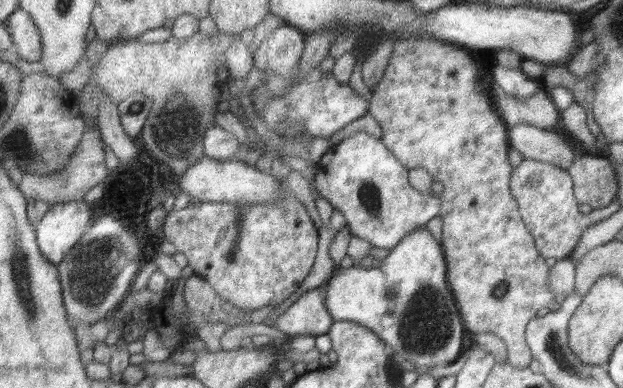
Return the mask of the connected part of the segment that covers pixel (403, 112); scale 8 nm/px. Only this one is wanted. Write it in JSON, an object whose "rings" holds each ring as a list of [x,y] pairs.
{"rings":[[[407,36],[407,38],[399,38],[394,40],[394,48],[389,58],[389,62],[383,78],[372,89],[372,98],[370,99],[369,114],[371,114],[382,127],[383,137],[381,142],[388,147],[393,153],[393,156],[404,165],[408,170],[422,168],[429,173],[429,176],[445,186],[443,194],[440,196],[442,203],[440,206],[439,216],[442,220],[442,237],[441,243],[446,257],[447,280],[456,299],[457,307],[460,311],[460,316],[464,321],[464,325],[472,333],[493,333],[500,337],[508,349],[508,361],[519,369],[530,367],[533,361],[532,353],[526,342],[525,331],[527,323],[537,315],[537,311],[542,307],[556,307],[554,292],[549,286],[549,271],[551,268],[547,266],[547,261],[537,250],[535,246],[535,238],[527,229],[522,221],[519,205],[515,196],[510,189],[511,175],[514,168],[509,162],[510,140],[507,136],[508,125],[503,121],[503,118],[497,114],[497,106],[493,102],[493,94],[491,88],[485,87],[483,81],[479,78],[481,75],[481,67],[477,65],[477,61],[469,54],[470,49],[463,46],[457,46],[449,42],[435,40],[435,38],[419,38],[419,36]]]}

